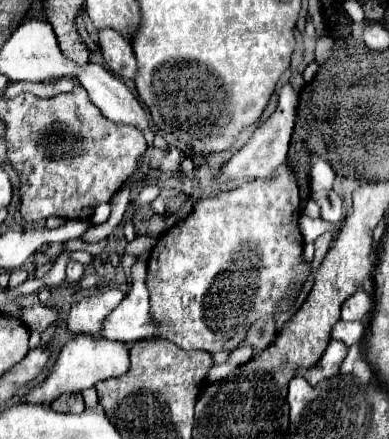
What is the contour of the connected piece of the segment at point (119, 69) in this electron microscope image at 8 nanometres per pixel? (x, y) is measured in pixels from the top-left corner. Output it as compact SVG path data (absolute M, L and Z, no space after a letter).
M103 28L97 32L97 42L99 42L101 52L105 54L105 64L113 74L117 74L121 78L135 76L137 62L135 62L129 40L125 40L117 30Z

